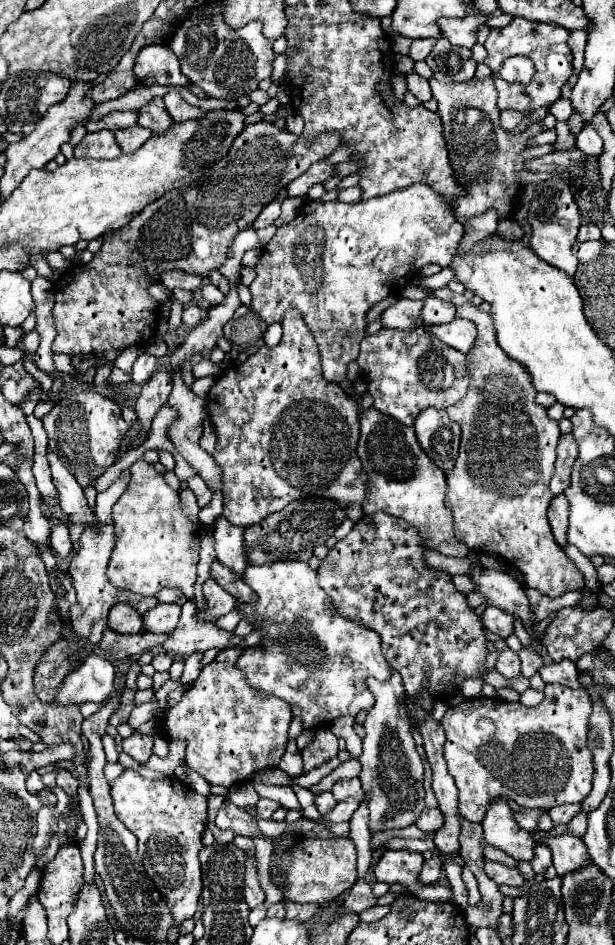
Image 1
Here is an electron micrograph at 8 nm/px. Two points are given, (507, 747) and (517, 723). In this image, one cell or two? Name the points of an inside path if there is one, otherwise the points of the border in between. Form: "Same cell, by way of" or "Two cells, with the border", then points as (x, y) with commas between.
Same cell, by way of (509, 734)

